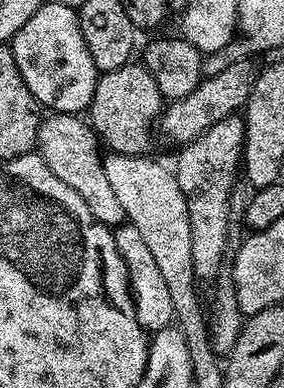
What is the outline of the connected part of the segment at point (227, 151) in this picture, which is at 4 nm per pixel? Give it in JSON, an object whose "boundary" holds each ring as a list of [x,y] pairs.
{"boundary":[[[233,114],[227,116],[227,118],[220,122],[214,122],[214,126],[210,126],[210,130],[206,130],[201,136],[197,138],[197,140],[192,140],[189,144],[183,145],[183,147],[179,149],[180,157],[178,157],[176,160],[176,166],[174,165],[174,173],[176,175],[178,185],[181,186],[182,194],[185,195],[186,202],[189,206],[190,235],[191,241],[193,243],[193,274],[195,279],[200,282],[202,282],[202,280],[208,279],[211,281],[213,278],[219,277],[222,272],[222,269],[220,269],[220,263],[223,262],[224,252],[226,253],[226,249],[228,248],[228,221],[233,215],[232,187],[234,187],[236,184],[236,176],[238,180],[238,173],[241,171],[242,161],[244,158],[244,125],[244,117],[240,114]]]}

